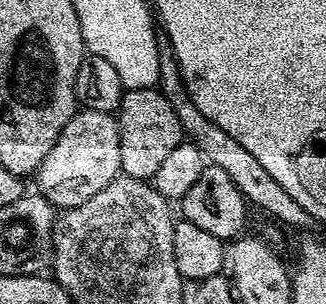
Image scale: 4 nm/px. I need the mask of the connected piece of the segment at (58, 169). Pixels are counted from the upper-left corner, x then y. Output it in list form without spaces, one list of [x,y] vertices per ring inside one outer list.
[[[82,108],[74,113],[68,124],[64,124],[56,144],[52,144],[48,156],[44,156],[39,164],[36,190],[56,208],[71,210],[84,204],[84,200],[92,200],[96,192],[119,177],[121,169],[120,136],[115,115]]]

